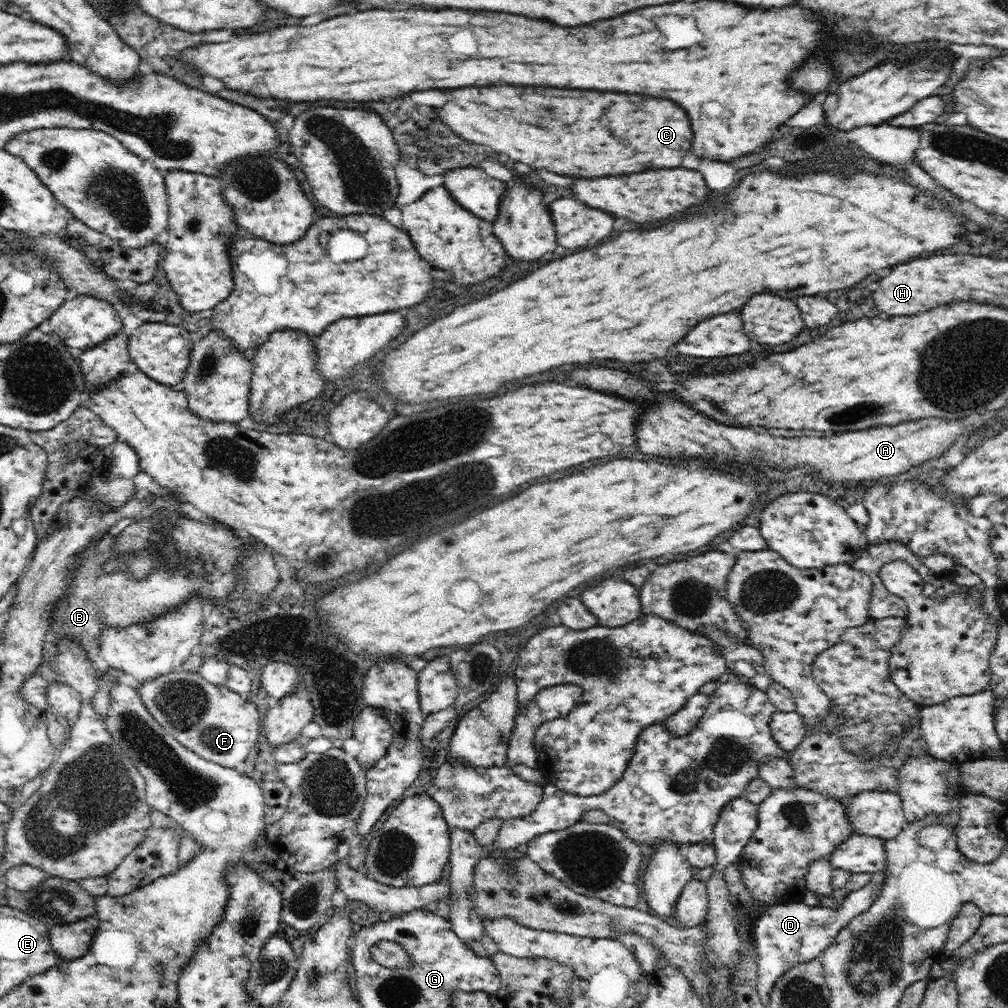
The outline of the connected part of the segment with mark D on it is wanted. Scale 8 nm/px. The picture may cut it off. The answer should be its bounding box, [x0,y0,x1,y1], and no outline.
[752,870,885,1006]

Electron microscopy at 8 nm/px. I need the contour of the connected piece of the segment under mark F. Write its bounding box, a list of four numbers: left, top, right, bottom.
[137,672,260,768]

